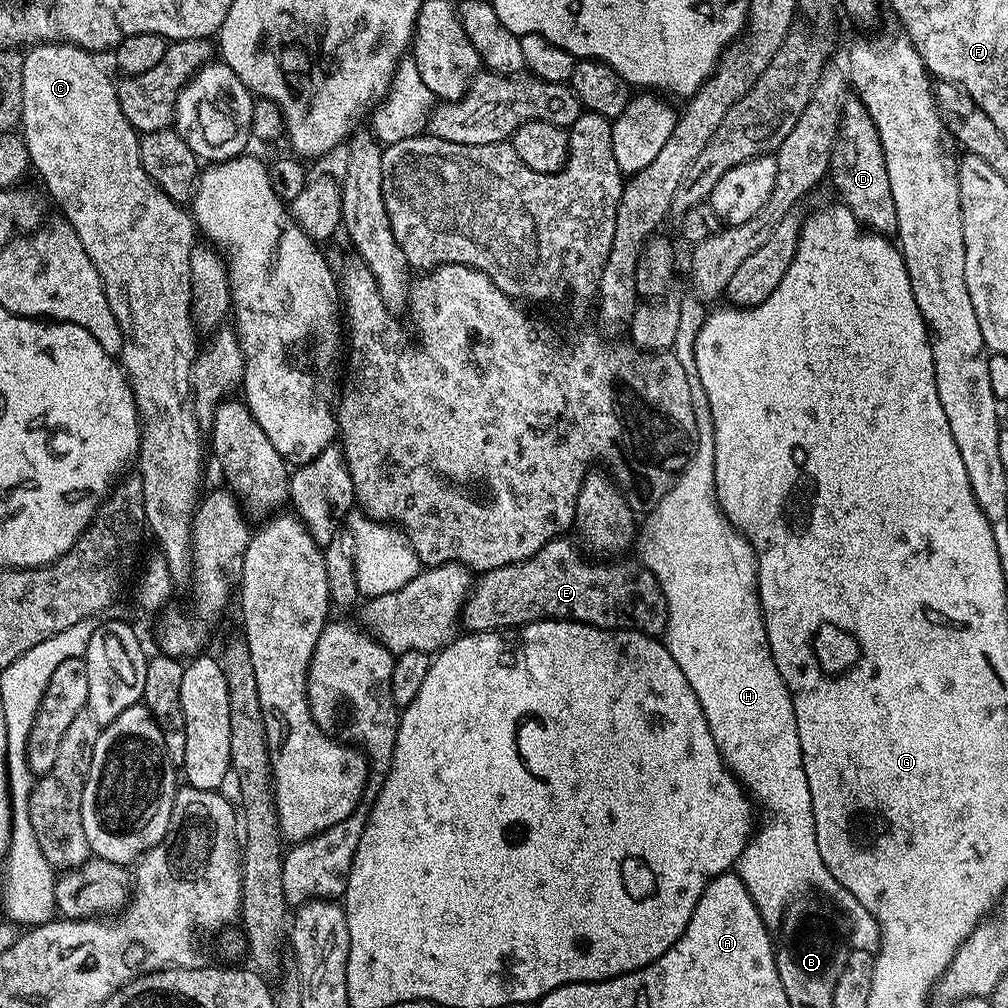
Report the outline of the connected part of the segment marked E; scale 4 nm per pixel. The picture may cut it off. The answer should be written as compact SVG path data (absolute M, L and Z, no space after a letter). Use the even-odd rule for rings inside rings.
M557 538L542 546L542 550L538 550L538 554L528 560L510 566L498 566L483 573L473 583L472 591L468 593L464 608L460 611L463 631L506 632L539 620L575 620L577 624L589 624L595 628L645 632L648 636L659 637L668 621L668 607L654 574L639 562L631 564L628 558L619 562L597 562L583 551L576 552L577 545L573 544L568 538Z

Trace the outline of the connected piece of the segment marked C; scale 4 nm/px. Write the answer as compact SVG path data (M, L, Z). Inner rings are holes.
M41 42L27 49L22 66L22 114L19 127L24 128L22 139L28 158L34 172L44 179L44 188L52 195L52 200L64 211L63 219L78 234L78 242L82 242L82 250L94 262L94 270L98 270L100 281L106 294L106 302L110 302L110 310L114 310L114 318L124 335L124 345L118 357L124 373L128 375L128 384L132 387L136 409L140 415L140 451L138 453L138 475L140 478L140 499L144 502L144 523L147 531L156 535L160 543L159 551L169 567L170 578L173 585L184 586L192 583L192 515L196 513L196 505L202 499L202 487L200 479L204 476L204 452L206 456L206 440L200 437L202 427L196 421L195 410L192 409L191 370L198 353L198 333L196 325L192 323L192 311L190 310L190 254L194 247L192 232L194 233L194 221L181 205L175 204L151 180L142 166L140 157L141 133L132 128L126 122L126 116L122 114L120 103L116 97L117 85L96 65L97 57L93 53L77 48L75 44L67 42Z

